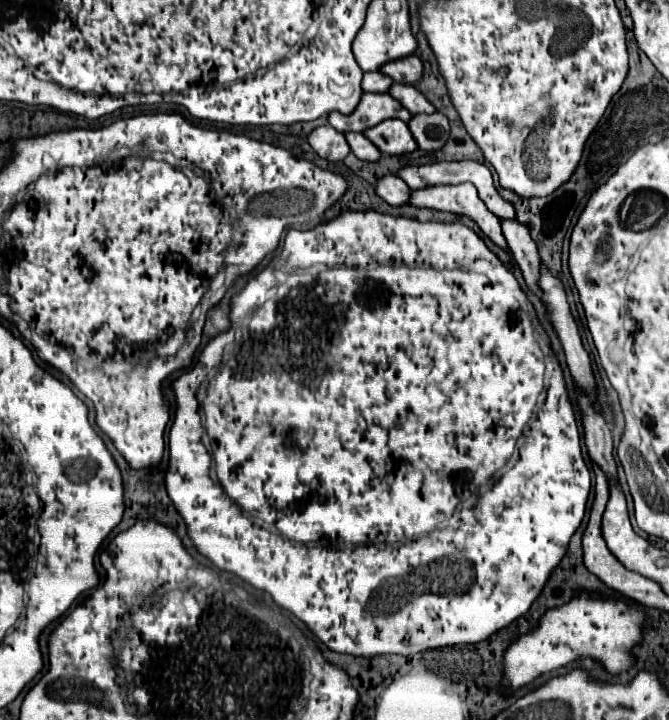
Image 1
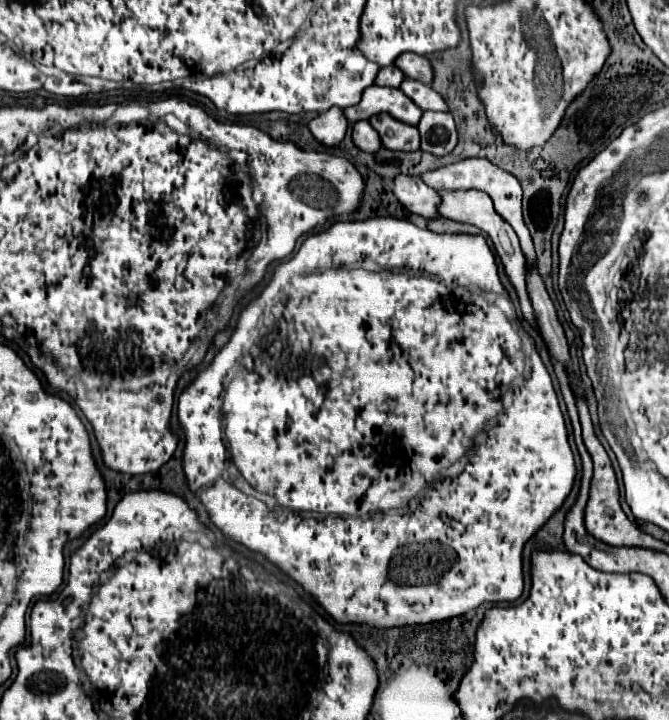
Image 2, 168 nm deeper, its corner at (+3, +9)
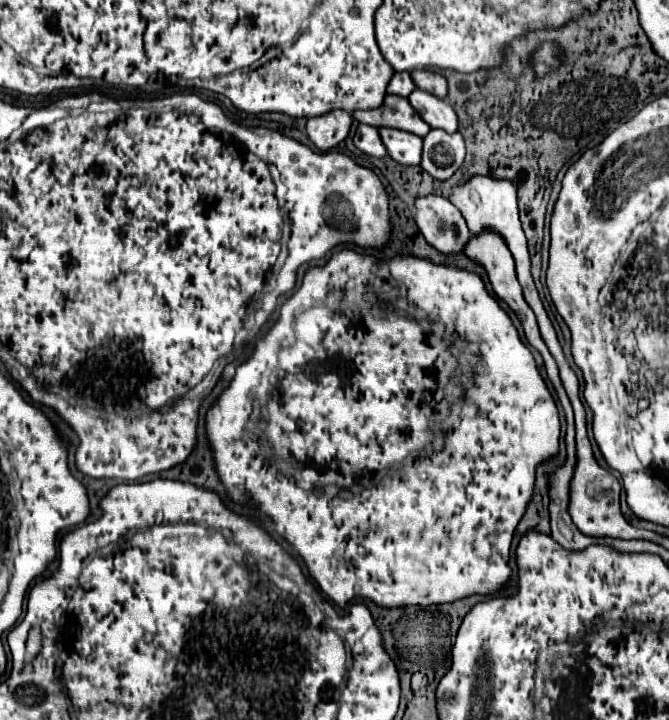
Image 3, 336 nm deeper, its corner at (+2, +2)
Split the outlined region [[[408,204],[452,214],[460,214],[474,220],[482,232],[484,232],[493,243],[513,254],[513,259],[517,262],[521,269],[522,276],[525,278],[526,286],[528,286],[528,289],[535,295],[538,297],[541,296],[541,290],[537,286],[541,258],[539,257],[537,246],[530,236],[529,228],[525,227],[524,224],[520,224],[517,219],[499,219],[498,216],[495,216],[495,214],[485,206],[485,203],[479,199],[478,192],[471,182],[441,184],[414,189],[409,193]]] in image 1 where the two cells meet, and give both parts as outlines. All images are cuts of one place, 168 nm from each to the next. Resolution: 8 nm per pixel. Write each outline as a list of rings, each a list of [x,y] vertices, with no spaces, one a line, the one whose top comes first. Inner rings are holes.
[[[471,182],[414,189],[409,193],[408,204],[471,218],[493,243],[501,249],[508,249],[501,231],[500,219],[479,199]]]
[[[500,219],[501,231],[508,246],[508,251],[513,254],[522,276],[525,278],[528,289],[538,297],[541,290],[537,286],[541,258],[537,246],[530,236],[529,228],[520,224],[517,219]]]

